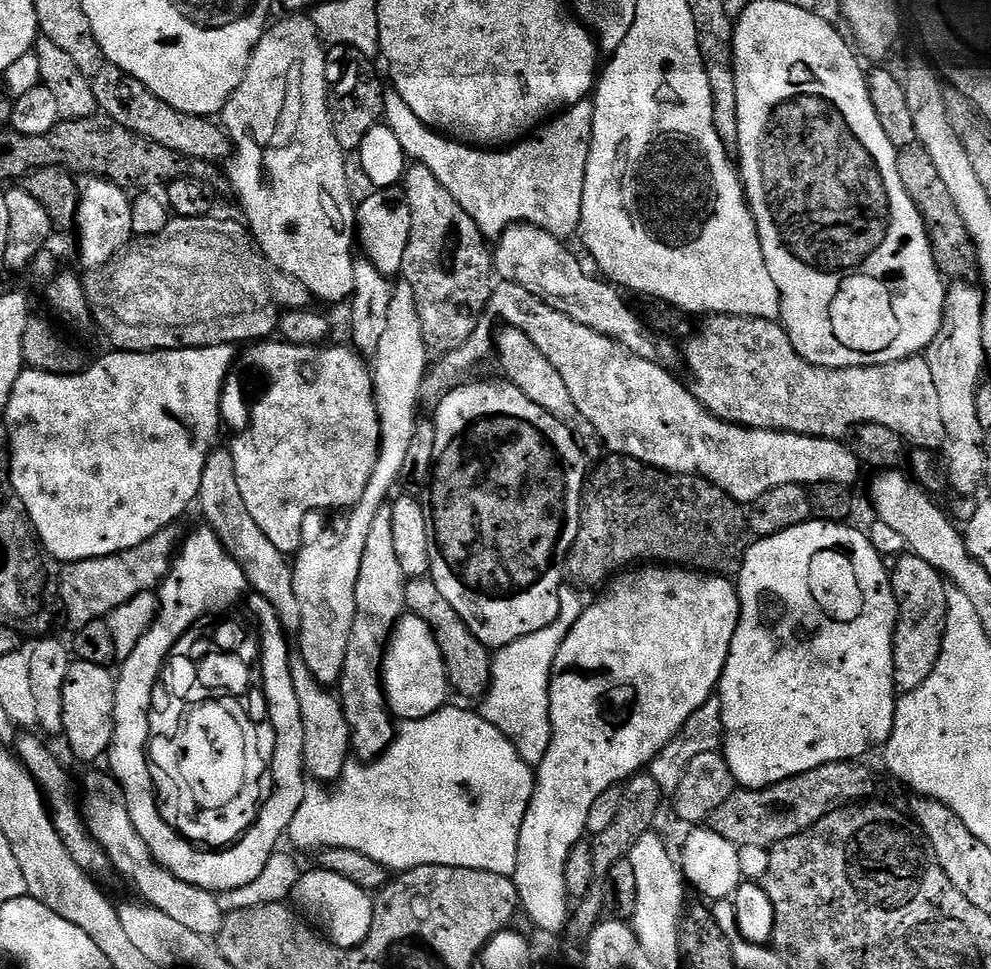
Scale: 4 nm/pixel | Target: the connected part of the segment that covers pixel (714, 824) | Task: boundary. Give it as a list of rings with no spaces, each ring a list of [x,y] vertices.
[[[845,762],[843,764],[827,764],[826,766],[818,766],[814,770],[806,770],[806,774],[795,776],[794,778],[786,778],[782,782],[778,782],[774,786],[766,786],[765,788],[750,788],[747,790],[737,790],[730,794],[730,798],[726,802],[722,802],[722,806],[718,806],[718,810],[714,810],[714,814],[706,822],[707,827],[714,830],[714,834],[722,834],[722,838],[726,838],[726,842],[736,845],[737,848],[742,846],[762,846],[769,849],[778,842],[782,842],[786,838],[794,838],[794,834],[802,834],[806,830],[810,830],[810,826],[814,826],[814,822],[822,822],[822,818],[826,818],[831,812],[837,812],[839,808],[846,808],[850,804],[864,802],[869,799],[868,795],[875,790],[876,784],[872,781],[872,772],[868,768],[863,768],[860,762]]]

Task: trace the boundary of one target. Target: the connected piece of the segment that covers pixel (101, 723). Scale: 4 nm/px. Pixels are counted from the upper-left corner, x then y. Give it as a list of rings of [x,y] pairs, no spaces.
[[[73,659],[70,670],[66,670],[66,686],[62,690],[62,722],[64,723],[63,739],[68,739],[68,748],[80,760],[92,764],[95,760],[103,761],[108,755],[108,748],[112,744],[112,735],[114,734],[114,702],[116,701],[116,676],[109,669],[102,666],[94,666],[94,662]]]

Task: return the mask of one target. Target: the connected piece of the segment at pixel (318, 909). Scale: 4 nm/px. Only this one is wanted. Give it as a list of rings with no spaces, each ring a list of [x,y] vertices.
[[[323,870],[315,871],[305,871],[298,883],[296,883],[294,901],[296,900],[297,905],[295,904],[295,907],[333,945],[336,943],[338,947],[345,948],[345,950],[356,948],[364,941],[372,925],[373,897],[369,893],[363,892],[358,886],[354,886],[354,882],[346,882],[346,878],[342,878],[338,874]]]

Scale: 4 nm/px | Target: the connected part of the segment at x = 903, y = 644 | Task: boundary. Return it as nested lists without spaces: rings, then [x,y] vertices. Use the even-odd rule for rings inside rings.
[[[911,554],[901,555],[891,565],[890,575],[898,613],[896,632],[892,636],[892,661],[896,667],[894,682],[897,693],[903,694],[918,690],[918,686],[930,678],[942,654],[948,613],[948,588],[938,569]]]

